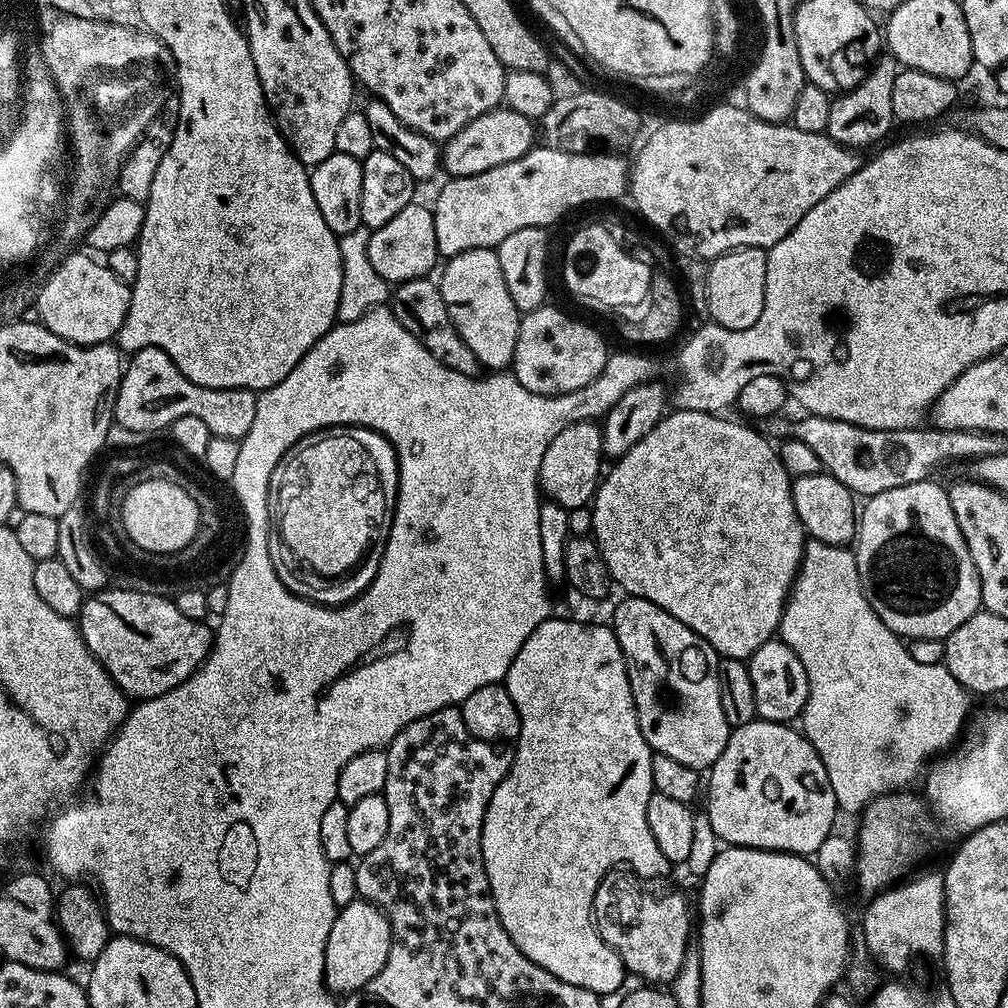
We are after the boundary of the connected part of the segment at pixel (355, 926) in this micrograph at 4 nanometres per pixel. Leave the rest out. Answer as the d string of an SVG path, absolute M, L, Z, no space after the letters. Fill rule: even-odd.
M363 898L352 900L337 911L334 926L326 938L324 951L324 983L333 994L357 992L370 978L386 966L390 946L392 945L392 927L388 917L374 904Z

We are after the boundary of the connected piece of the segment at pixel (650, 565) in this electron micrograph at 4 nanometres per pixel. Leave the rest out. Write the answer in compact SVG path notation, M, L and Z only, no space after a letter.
M672 410L665 415L663 420L660 420L655 426L654 430L650 430L650 434L646 434L639 440L634 447L615 461L616 464L612 469L607 469L606 475L601 479L596 495L590 505L592 510L592 536L596 541L596 545L600 547L601 554L604 555L604 561L608 567L608 572L612 576L613 581L617 585L620 584L625 589L623 590L630 596L641 596L650 602L654 602L654 606L658 606L662 610L666 610L666 614L670 614L674 618L678 618L678 622L682 622L686 626L690 626L690 630L694 630L694 634L698 634L706 642L710 642L710 646L721 657L729 660L743 660L747 661L748 657L754 654L754 650L758 650L758 646L762 646L767 640L773 639L777 635L780 627L780 619L784 613L784 606L788 603L788 598L792 590L792 583L796 580L796 571L800 568L800 559L804 557L804 545L806 543L806 533L800 524L798 514L794 510L794 498L792 497L792 480L784 475L784 467L780 461L780 453L774 447L771 439L759 436L752 428L747 428L744 424L739 424L736 420L723 420L725 417L720 414L709 414L707 412L681 412L679 410Z

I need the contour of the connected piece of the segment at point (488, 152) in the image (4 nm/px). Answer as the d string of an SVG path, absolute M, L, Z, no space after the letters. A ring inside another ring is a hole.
M501 106L474 118L458 135L451 136L442 148L442 168L449 177L482 174L494 166L514 162L534 147L538 132L533 121L527 120L513 108Z

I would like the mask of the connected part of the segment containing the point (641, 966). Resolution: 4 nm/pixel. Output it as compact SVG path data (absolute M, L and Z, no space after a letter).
M612 874L603 876L598 887L591 893L590 908L592 904L592 916L596 919L597 929L595 928L595 931L607 947L616 951L616 956L620 959L621 965L623 965L629 973L632 971L634 975L641 976L641 978L644 979L641 981L647 982L652 986L667 985L667 980L672 980L679 974L680 967L684 964L684 955L688 952L688 900L680 892L643 892L643 890L636 884L619 884L619 882L615 880L614 876L615 875Z

